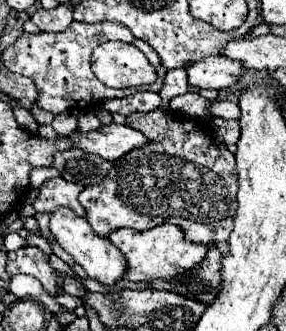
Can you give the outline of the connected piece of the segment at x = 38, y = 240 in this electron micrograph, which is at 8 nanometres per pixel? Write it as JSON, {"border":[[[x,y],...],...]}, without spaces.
{"border":[[[28,231],[28,234],[29,235],[28,235],[28,239],[26,243],[29,246],[38,247],[40,250],[42,250],[47,255],[53,254],[51,247],[49,246],[48,242],[44,238],[36,236],[34,233],[30,231]]]}

